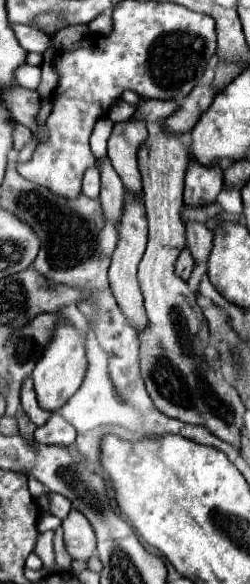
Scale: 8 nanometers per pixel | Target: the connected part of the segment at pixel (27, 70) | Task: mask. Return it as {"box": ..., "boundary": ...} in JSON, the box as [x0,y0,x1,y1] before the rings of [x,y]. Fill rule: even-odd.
{"box":[16,65,40,89],"boundary":[[[22,65],[16,73],[16,79],[18,79],[18,85],[22,87],[30,87],[30,89],[36,89],[40,85],[40,67],[32,67],[32,65]]]}

